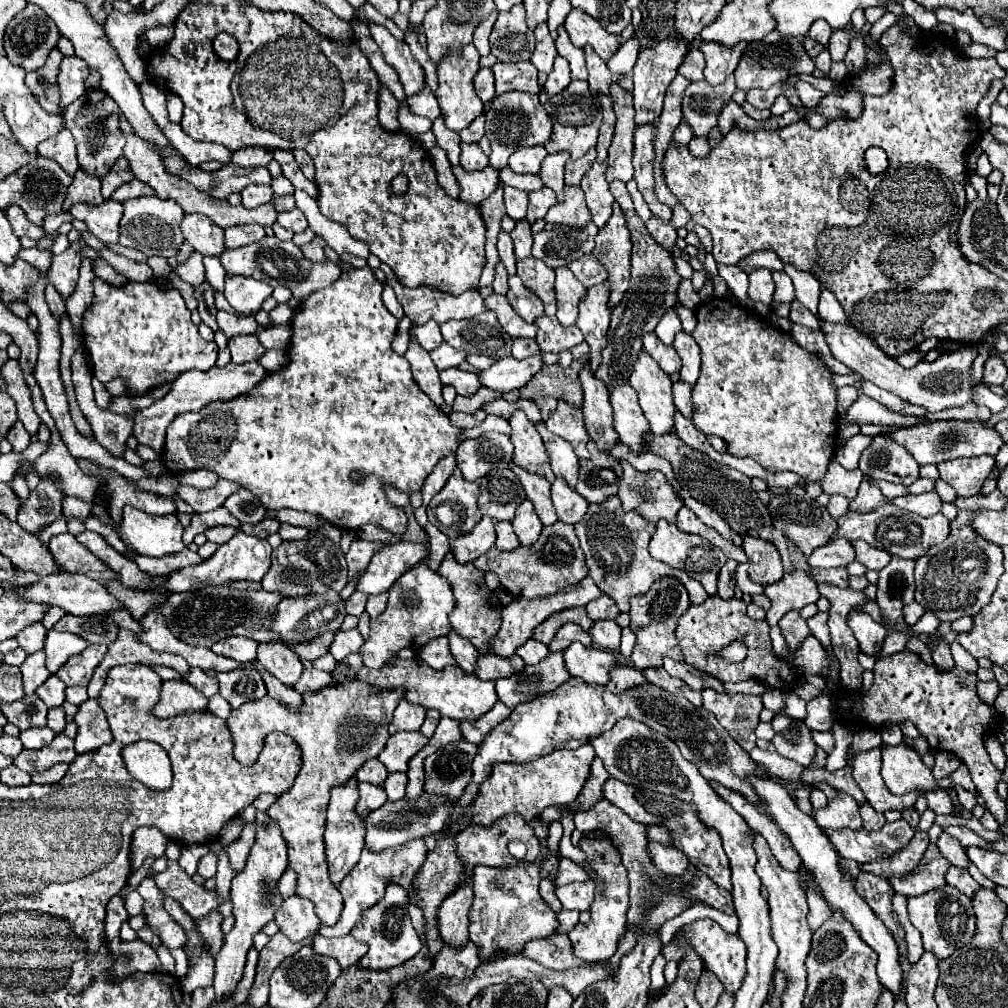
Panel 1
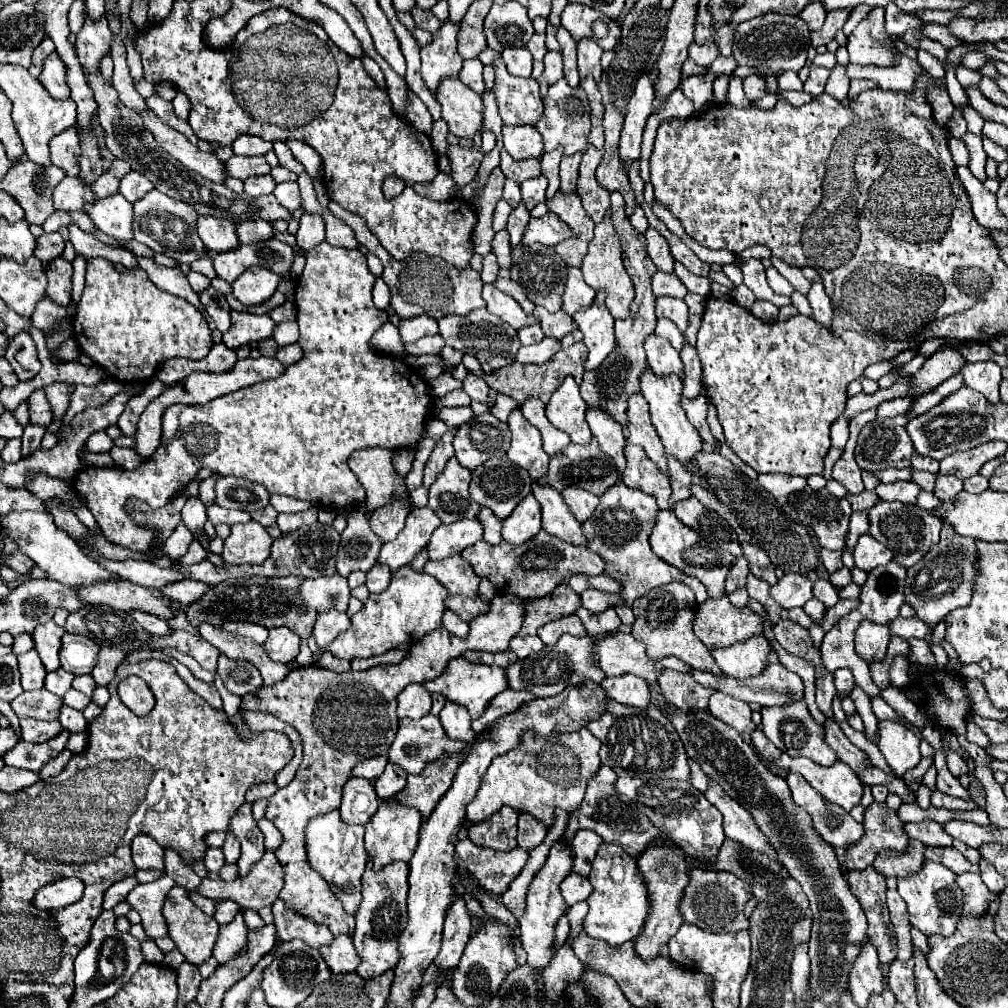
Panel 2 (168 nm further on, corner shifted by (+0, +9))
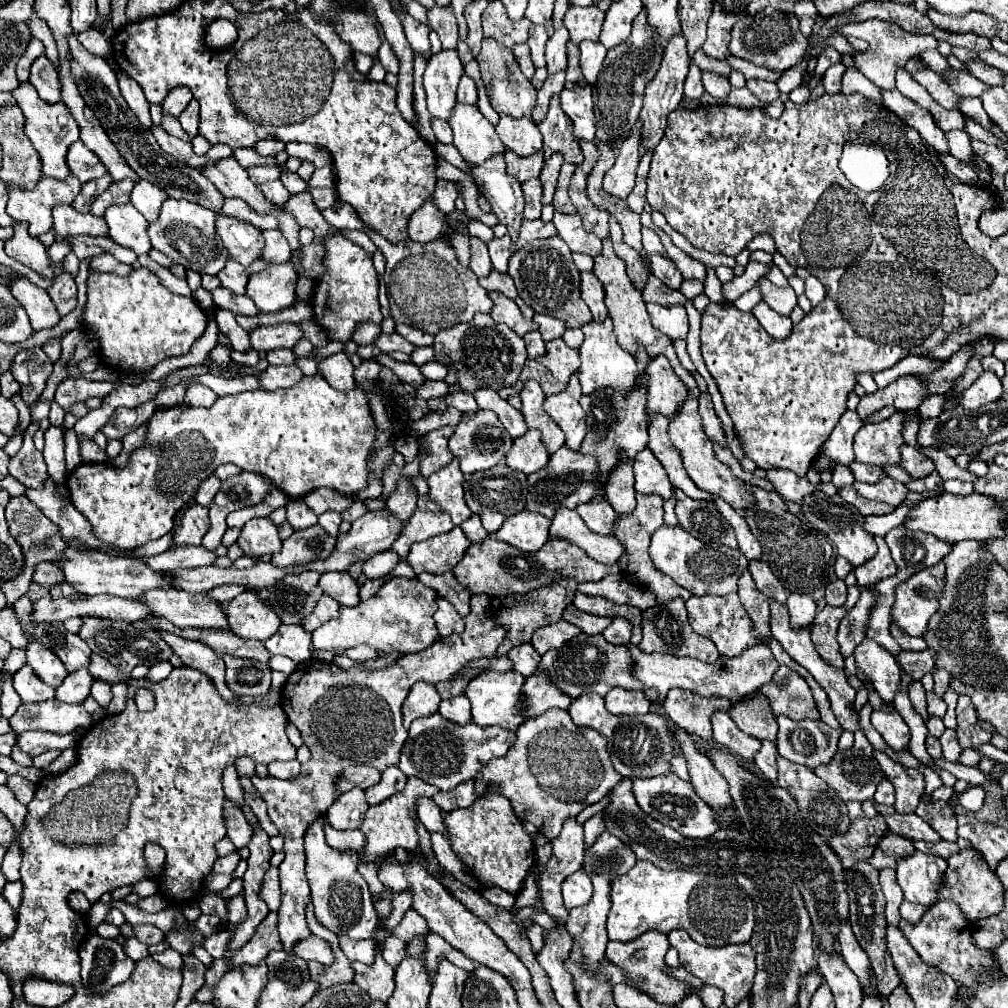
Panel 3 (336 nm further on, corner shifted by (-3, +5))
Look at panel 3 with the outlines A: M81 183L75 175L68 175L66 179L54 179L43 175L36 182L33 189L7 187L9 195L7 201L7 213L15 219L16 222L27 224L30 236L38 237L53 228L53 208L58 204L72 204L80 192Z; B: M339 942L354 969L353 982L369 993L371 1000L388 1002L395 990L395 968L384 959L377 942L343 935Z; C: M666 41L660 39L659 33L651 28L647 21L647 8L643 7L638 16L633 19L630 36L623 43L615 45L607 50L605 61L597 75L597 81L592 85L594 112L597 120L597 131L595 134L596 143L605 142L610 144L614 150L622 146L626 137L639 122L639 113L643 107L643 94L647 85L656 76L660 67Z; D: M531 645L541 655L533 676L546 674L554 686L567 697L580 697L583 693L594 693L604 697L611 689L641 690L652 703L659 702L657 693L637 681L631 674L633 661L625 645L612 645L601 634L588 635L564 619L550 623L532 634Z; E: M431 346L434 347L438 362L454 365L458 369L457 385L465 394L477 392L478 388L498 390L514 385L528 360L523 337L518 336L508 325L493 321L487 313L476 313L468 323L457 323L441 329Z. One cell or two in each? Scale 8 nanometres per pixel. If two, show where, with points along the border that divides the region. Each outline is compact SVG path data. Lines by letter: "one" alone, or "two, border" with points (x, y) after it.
A: one
B: two, border (378, 947), (373, 960), (369, 964), (358, 961), (351, 962)
C: one
D: two, border (582, 633), (579, 633), (557, 648), (547, 650), (541, 656)
E: one

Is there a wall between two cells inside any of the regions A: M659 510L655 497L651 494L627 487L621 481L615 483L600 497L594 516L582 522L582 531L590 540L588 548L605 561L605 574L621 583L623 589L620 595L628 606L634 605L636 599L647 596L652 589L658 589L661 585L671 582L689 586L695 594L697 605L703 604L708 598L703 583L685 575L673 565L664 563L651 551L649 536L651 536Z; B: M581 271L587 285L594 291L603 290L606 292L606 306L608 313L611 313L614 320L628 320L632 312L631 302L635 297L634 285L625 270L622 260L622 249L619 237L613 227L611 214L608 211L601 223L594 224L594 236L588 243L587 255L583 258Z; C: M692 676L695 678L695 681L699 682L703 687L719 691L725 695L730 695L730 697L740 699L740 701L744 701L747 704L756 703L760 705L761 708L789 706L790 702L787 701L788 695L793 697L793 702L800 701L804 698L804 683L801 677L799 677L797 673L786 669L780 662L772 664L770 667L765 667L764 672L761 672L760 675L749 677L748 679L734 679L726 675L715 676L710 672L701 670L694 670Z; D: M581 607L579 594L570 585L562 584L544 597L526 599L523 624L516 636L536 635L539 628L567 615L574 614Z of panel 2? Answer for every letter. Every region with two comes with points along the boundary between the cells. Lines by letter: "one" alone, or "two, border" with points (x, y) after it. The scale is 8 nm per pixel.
A: one
B: one
C: one
D: one

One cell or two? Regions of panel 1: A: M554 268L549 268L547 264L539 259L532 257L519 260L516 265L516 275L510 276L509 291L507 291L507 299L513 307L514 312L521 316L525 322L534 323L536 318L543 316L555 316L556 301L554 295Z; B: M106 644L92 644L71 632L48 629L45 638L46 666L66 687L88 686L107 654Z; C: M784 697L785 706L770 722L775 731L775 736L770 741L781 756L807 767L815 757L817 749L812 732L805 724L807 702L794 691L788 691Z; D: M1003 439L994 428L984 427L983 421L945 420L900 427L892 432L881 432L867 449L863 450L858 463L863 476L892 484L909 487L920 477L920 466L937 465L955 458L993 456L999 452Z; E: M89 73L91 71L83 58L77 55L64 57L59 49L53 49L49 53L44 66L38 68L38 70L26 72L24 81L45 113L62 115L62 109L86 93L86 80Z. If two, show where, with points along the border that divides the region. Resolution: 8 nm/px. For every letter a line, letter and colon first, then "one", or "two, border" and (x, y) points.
A: two, border (516, 274), (542, 302), (545, 313)
B: two, border (90, 645), (81, 653), (71, 657), (55, 672), (56, 674)
C: two, border (777, 713), (791, 717), (804, 721)
D: two, border (878, 435), (888, 436), (920, 465)
E: two, border (64, 57), (57, 74), (59, 102), (62, 108)

